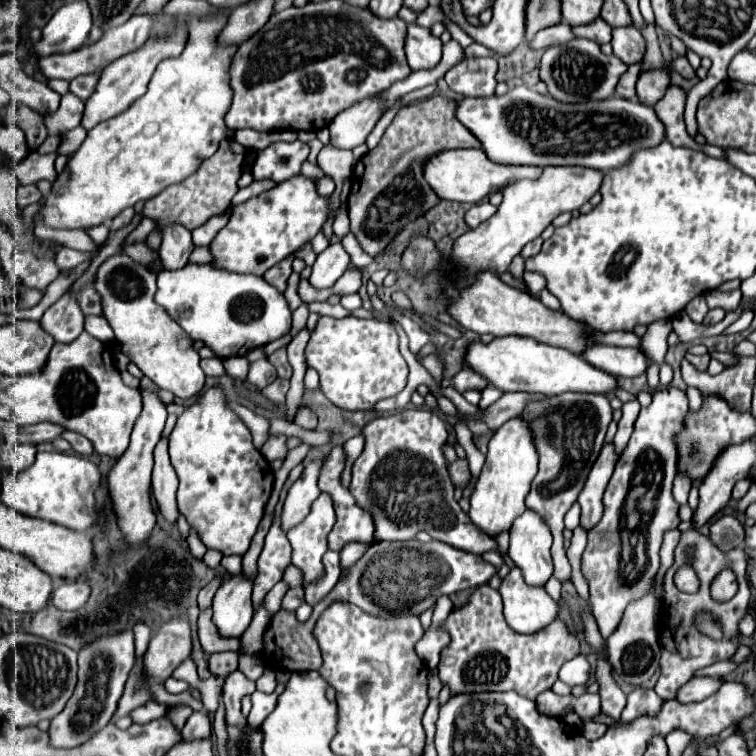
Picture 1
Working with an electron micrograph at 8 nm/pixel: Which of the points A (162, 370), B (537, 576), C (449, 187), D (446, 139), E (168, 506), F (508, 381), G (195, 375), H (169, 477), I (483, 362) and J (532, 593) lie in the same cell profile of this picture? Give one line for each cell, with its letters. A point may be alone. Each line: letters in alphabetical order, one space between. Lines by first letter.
A G
B
C
D
E H
F I
J

